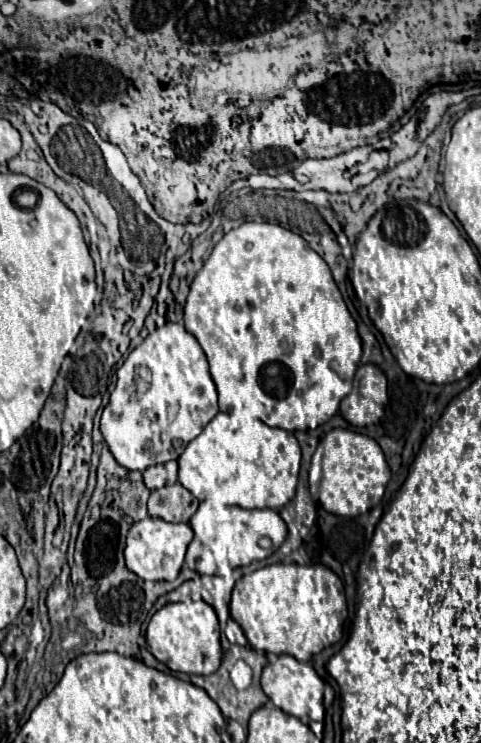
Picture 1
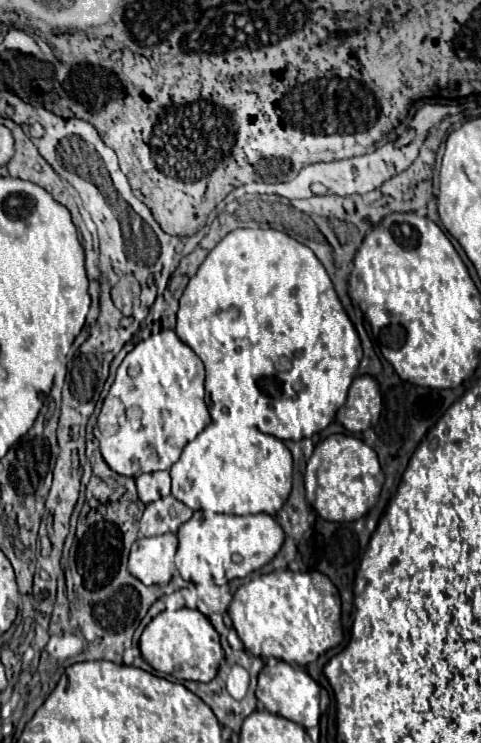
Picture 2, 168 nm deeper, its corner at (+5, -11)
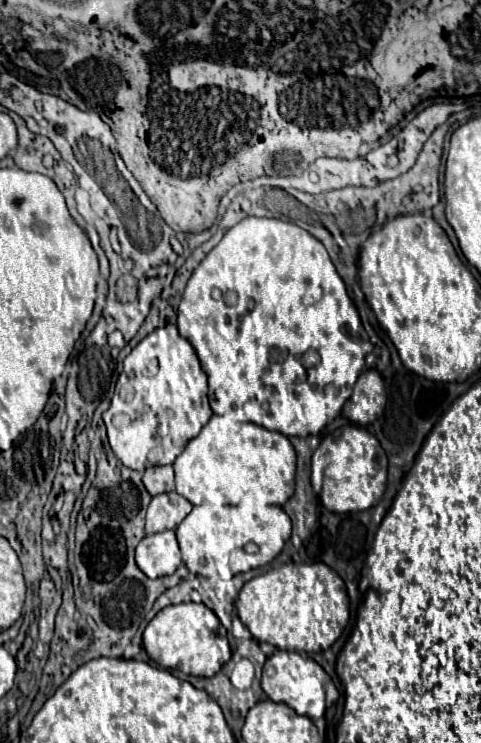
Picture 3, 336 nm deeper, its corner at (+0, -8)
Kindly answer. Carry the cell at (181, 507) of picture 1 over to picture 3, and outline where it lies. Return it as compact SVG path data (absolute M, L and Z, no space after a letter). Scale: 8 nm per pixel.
M167 492L159 494L151 500L147 508L147 518L145 518L145 532L163 532L163 530L173 530L177 528L183 518L193 510L193 504L179 496L177 492Z

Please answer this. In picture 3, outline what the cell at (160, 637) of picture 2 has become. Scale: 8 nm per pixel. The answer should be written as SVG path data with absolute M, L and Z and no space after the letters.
M205 604L167 606L147 624L142 635L145 652L167 670L181 670L193 676L215 676L231 660L227 630Z

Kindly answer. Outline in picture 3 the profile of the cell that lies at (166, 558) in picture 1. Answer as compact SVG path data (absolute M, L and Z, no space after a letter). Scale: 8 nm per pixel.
M165 530L159 534L145 536L137 546L135 560L141 572L149 578L171 576L181 564L181 554L179 554L175 532Z

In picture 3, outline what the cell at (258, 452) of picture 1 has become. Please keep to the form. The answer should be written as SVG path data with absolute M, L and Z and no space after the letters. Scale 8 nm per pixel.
M235 406L225 414L213 412L201 434L177 456L173 462L175 486L177 494L195 506L207 502L215 510L221 506L239 506L257 512L267 506L283 506L293 496L296 460L296 451L287 436L249 422L245 412Z

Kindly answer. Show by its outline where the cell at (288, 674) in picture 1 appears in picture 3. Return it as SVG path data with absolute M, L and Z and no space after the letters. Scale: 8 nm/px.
M275 652L263 666L261 688L273 702L283 702L301 716L319 720L325 714L325 685L329 682L331 677L309 656L299 652Z

